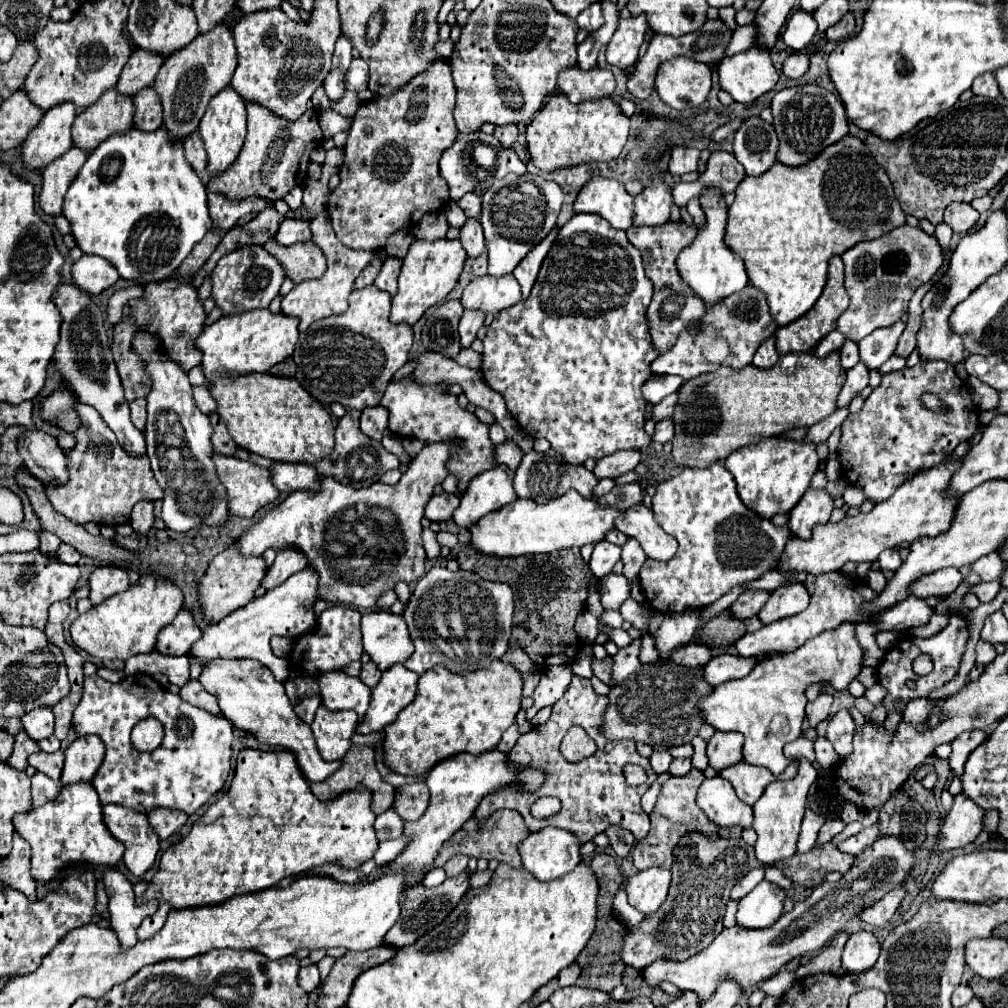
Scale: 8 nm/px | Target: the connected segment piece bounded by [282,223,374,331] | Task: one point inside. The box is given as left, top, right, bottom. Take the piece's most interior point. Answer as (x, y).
(311, 300)

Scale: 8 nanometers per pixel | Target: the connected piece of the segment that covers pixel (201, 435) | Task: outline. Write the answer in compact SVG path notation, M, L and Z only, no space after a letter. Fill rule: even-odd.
M138 329L132 339L132 347L136 349L138 357L144 357L148 361L148 377L152 377L152 389L148 393L148 423L146 423L146 453L152 463L152 471L160 487L166 491L164 495L164 507L162 507L162 519L168 529L172 531L190 531L198 523L206 525L222 525L228 517L228 505L226 505L226 493L220 485L214 463L210 459L212 443L212 427L210 421L200 409L196 409L194 397L192 397L192 385L188 381L188 375L176 361L168 361L164 353L158 353L156 349L158 337L152 337L152 333ZM166 421L176 421L176 427L172 429Z

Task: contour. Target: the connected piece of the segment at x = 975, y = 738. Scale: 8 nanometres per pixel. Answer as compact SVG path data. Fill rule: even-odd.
M978 729L978 731L968 731L968 733L962 733L960 737L956 737L952 741L952 755L950 755L950 767L956 775L962 775L964 771L964 763L968 759L968 755L980 745L986 741L986 731Z

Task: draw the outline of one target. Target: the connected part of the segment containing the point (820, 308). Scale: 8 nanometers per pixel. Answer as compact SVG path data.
M836 255L836 257L832 257L832 261L828 265L828 279L826 279L820 299L814 303L814 307L806 315L796 319L796 323L790 323L776 331L776 349L782 355L796 353L796 351L810 351L826 333L836 329L836 319L848 309L848 303L850 303L850 297L844 287L844 263L842 263L842 257Z

